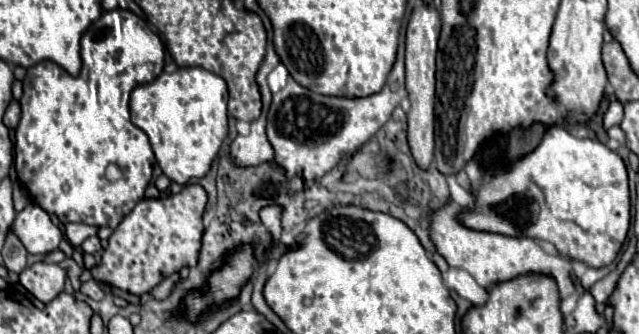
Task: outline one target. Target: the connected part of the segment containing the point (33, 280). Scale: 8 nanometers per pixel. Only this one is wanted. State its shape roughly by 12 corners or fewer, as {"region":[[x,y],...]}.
{"region":[[35,263],[19,283],[49,303],[63,291],[67,272],[59,265]]}

